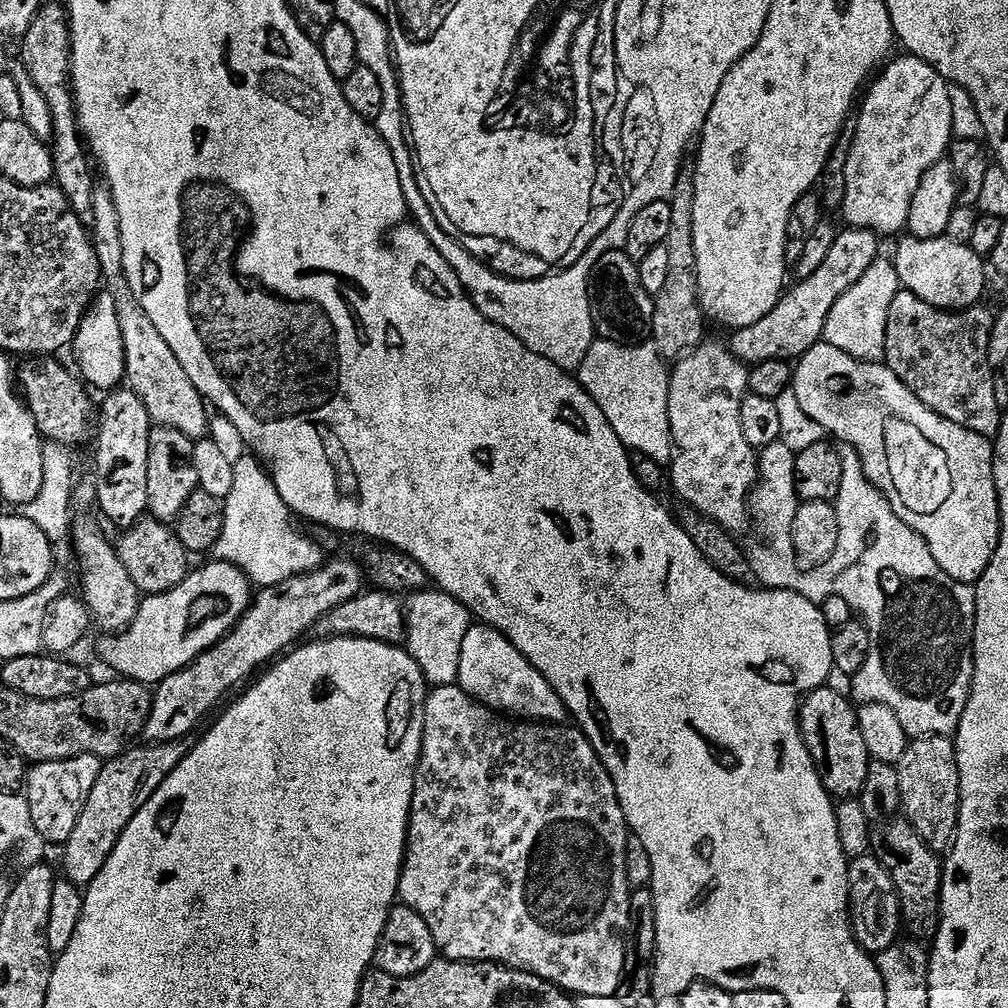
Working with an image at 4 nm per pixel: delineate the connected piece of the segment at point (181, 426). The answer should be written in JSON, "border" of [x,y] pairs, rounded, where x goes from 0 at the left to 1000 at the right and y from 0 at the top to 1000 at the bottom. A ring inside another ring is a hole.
{"border":[[[97,192],[91,201],[90,229],[93,231],[95,251],[99,269],[105,279],[105,286],[111,289],[115,297],[113,309],[119,319],[119,339],[121,342],[121,365],[125,370],[126,384],[139,396],[152,419],[160,425],[172,425],[188,434],[191,438],[206,433],[208,409],[198,389],[188,379],[185,367],[177,359],[173,347],[165,343],[165,335],[157,331],[153,319],[139,305],[128,279],[124,278],[123,261],[121,260],[121,232],[115,206],[108,195]],[[203,405],[203,406],[202,406]],[[206,408],[206,409],[205,409]]]}

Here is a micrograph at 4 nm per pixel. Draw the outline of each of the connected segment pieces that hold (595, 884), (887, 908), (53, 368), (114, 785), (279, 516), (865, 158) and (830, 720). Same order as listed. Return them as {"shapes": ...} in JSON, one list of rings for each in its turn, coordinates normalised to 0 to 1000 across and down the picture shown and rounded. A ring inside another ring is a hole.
{"shapes":[[[[438,679],[422,689],[421,731],[417,741],[417,754],[413,758],[409,803],[405,805],[405,839],[401,847],[401,863],[397,866],[395,889],[404,900],[419,910],[423,919],[427,919],[434,945],[439,951],[499,954],[504,958],[523,958],[533,966],[544,966],[552,947],[562,947],[563,937],[567,937],[567,964],[547,965],[548,975],[563,986],[610,988],[619,961],[618,927],[625,907],[625,878],[621,871],[621,835],[624,828],[623,817],[619,813],[617,800],[609,784],[609,776],[604,772],[589,740],[574,722],[539,716],[509,716],[476,695],[469,694],[452,679]],[[488,905],[505,905],[516,914],[492,913],[488,917]],[[524,912],[533,913],[540,920],[536,929],[528,925],[527,919],[520,914]],[[527,937],[532,937],[536,948],[532,944],[524,944]]],[[[864,847],[841,854],[841,899],[845,914],[845,926],[860,944],[868,946],[886,939],[890,936],[889,928],[895,925],[891,887],[888,885],[883,867],[875,859],[875,855],[871,855]]],[[[32,355],[21,360],[24,362],[18,365],[18,381],[41,434],[54,440],[72,442],[71,440],[82,438],[83,432],[87,429],[87,420],[90,417],[92,420],[93,401],[91,405],[91,397],[87,394],[88,386],[56,357],[59,356]]],[[[186,733],[170,734],[167,738],[143,736],[140,739],[140,742],[135,742],[136,740],[128,741],[120,746],[118,750],[110,751],[100,761],[97,776],[93,776],[93,784],[89,784],[81,808],[77,812],[77,819],[73,819],[73,827],[69,827],[69,831],[62,839],[62,845],[63,845],[63,872],[66,876],[86,879],[90,877],[93,871],[97,871],[101,859],[105,859],[117,831],[121,831],[121,827],[127,816],[133,812],[133,808],[137,808],[137,804],[143,796],[155,787],[157,780],[161,780],[165,771],[183,755],[188,741]]],[[[244,450],[230,462],[232,483],[221,497],[222,517],[214,536],[212,552],[242,566],[251,580],[267,583],[289,571],[310,567],[322,559],[323,552],[316,540],[294,528],[290,521],[292,509],[280,498],[280,490],[272,482],[261,460],[253,451]]],[[[897,54],[894,60],[888,60],[872,72],[873,80],[871,75],[864,84],[865,92],[856,96],[857,108],[853,111],[855,130],[861,131],[873,123],[873,128],[865,135],[866,141],[873,143],[873,147],[857,143],[847,148],[845,175],[837,179],[841,186],[837,190],[840,221],[874,235],[884,230],[896,231],[900,227],[903,200],[907,196],[907,188],[911,188],[915,173],[919,173],[925,163],[938,158],[946,139],[941,80],[927,65],[907,55]]],[[[825,681],[809,683],[795,693],[792,709],[798,738],[804,744],[806,755],[813,766],[813,775],[821,789],[826,792],[849,792],[855,784],[855,776],[859,776],[863,751],[859,736],[855,736],[850,703],[838,688],[837,690],[828,687]]]]}

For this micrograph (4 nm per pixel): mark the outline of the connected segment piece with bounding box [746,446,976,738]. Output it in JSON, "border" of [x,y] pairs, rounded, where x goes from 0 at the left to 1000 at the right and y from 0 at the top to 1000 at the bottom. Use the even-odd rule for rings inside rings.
{"border":[[[840,442],[834,443],[833,453],[835,454],[835,482],[831,486],[827,497],[829,509],[831,510],[831,542],[827,546],[827,550],[823,550],[821,557],[818,560],[813,560],[810,563],[801,565],[795,563],[790,558],[790,547],[786,544],[784,532],[776,527],[778,520],[773,515],[770,517],[766,513],[769,512],[767,504],[758,500],[744,500],[744,512],[748,517],[748,524],[750,520],[750,532],[744,533],[742,540],[740,539],[742,561],[746,563],[747,572],[759,584],[780,583],[783,587],[791,587],[793,591],[799,591],[801,595],[805,595],[811,601],[816,599],[817,595],[824,591],[839,593],[839,597],[845,602],[846,608],[851,609],[858,625],[861,626],[863,637],[863,645],[861,646],[861,652],[855,661],[855,665],[851,665],[851,669],[844,672],[844,693],[853,698],[883,700],[883,704],[887,704],[887,708],[891,708],[891,716],[895,716],[895,724],[899,724],[902,732],[912,732],[915,730],[943,731],[947,727],[948,721],[952,719],[952,713],[958,704],[960,689],[964,684],[964,626],[966,625],[966,617],[968,616],[967,582],[957,582],[952,576],[942,573],[937,568],[935,562],[931,562],[931,558],[927,558],[927,554],[923,550],[923,544],[919,542],[919,538],[915,533],[906,524],[899,522],[899,518],[895,518],[895,514],[891,514],[891,510],[887,510],[887,506],[883,502],[881,495],[859,474],[857,463],[847,445]]]}

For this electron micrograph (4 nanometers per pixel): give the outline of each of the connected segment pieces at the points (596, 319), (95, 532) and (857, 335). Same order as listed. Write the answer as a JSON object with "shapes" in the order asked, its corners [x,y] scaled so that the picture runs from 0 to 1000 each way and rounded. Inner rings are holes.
{"shapes":[[[[602,250],[593,256],[583,275],[583,299],[587,324],[594,336],[625,342],[638,341],[646,334],[649,295],[637,284],[632,259],[625,257],[622,250]]],[[[76,515],[69,524],[70,536],[75,547],[75,560],[79,563],[79,579],[83,582],[81,594],[90,618],[94,622],[96,619],[103,629],[122,627],[139,604],[141,589],[137,581],[133,581],[133,573],[125,569],[125,562],[121,562],[119,553],[115,551],[112,537],[103,533],[102,526],[93,517]]],[[[884,257],[868,258],[863,268],[859,268],[859,272],[855,272],[855,276],[851,276],[851,280],[847,280],[847,284],[843,284],[843,288],[836,290],[827,300],[817,321],[816,340],[831,343],[831,347],[843,351],[848,357],[876,358],[881,305],[894,286],[888,261]]]]}

